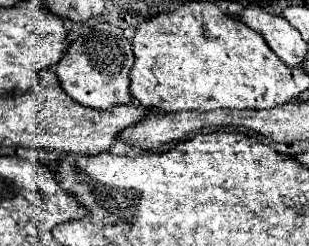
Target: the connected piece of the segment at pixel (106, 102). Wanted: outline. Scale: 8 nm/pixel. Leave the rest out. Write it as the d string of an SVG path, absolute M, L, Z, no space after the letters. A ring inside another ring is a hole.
M105 25L105 31L95 29L93 33L81 35L75 43L71 43L63 61L57 63L55 73L63 91L77 103L93 109L109 109L113 105L131 103L129 71L133 67L133 61L131 41L123 35L121 29Z

